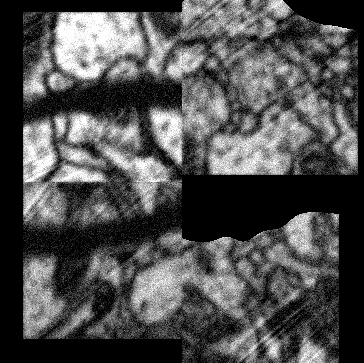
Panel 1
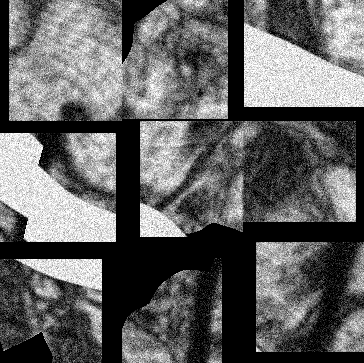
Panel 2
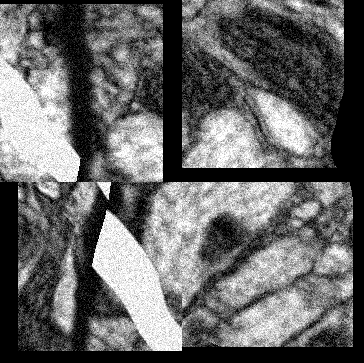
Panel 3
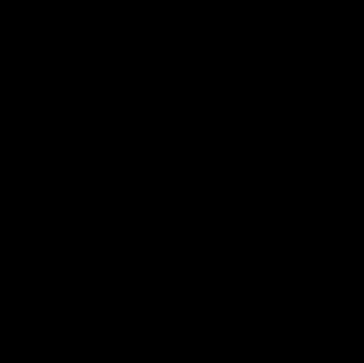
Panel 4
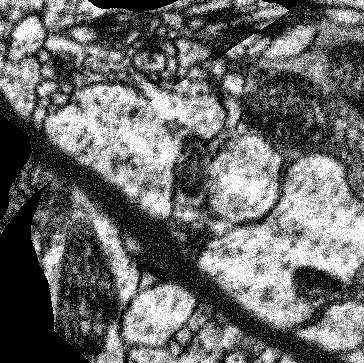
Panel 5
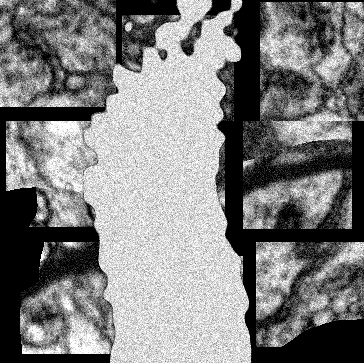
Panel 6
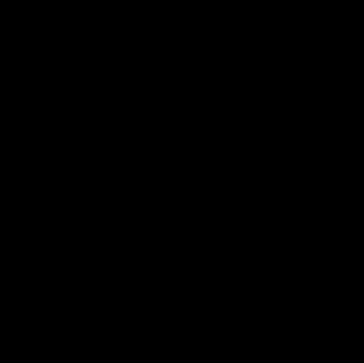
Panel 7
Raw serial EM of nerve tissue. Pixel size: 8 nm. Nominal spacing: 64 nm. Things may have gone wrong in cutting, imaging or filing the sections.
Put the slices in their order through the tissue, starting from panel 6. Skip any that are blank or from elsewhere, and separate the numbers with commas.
6, 1, 2, 3, 5

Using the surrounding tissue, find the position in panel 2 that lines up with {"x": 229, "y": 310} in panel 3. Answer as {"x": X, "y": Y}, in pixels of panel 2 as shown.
{"x": 220, "y": 179}

